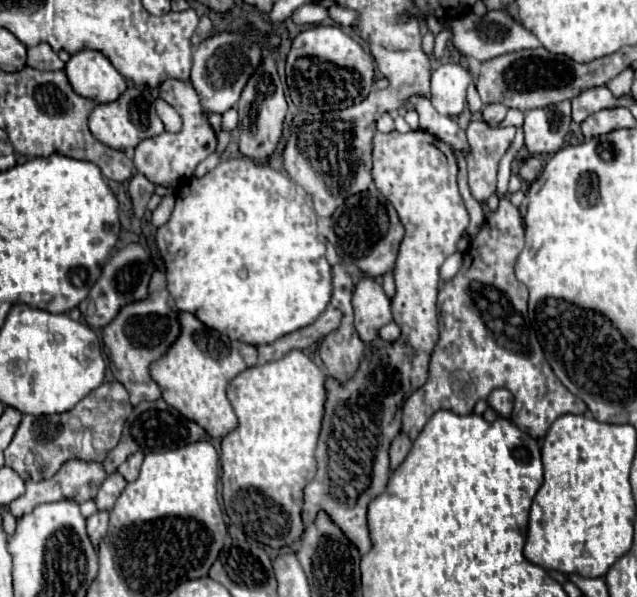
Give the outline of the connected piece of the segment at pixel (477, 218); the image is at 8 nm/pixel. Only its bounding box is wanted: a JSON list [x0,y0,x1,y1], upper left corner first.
[456,151,484,239]

